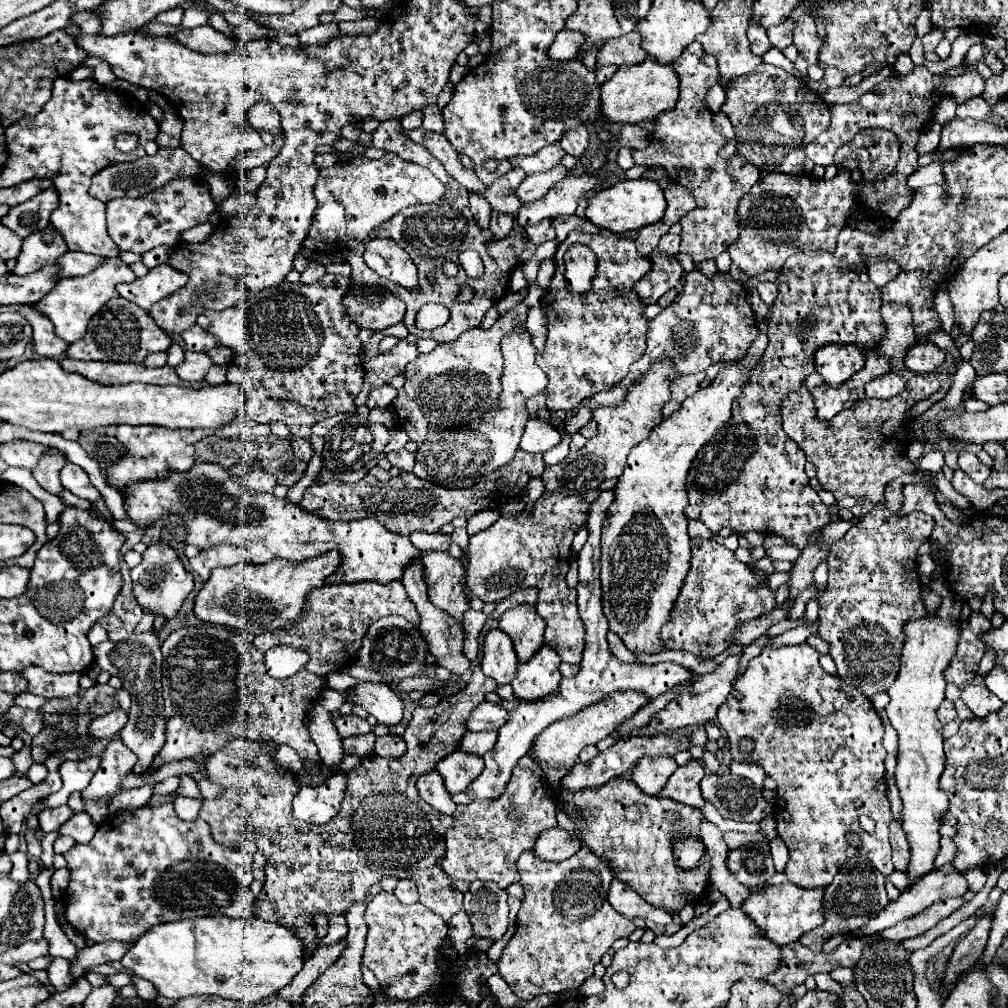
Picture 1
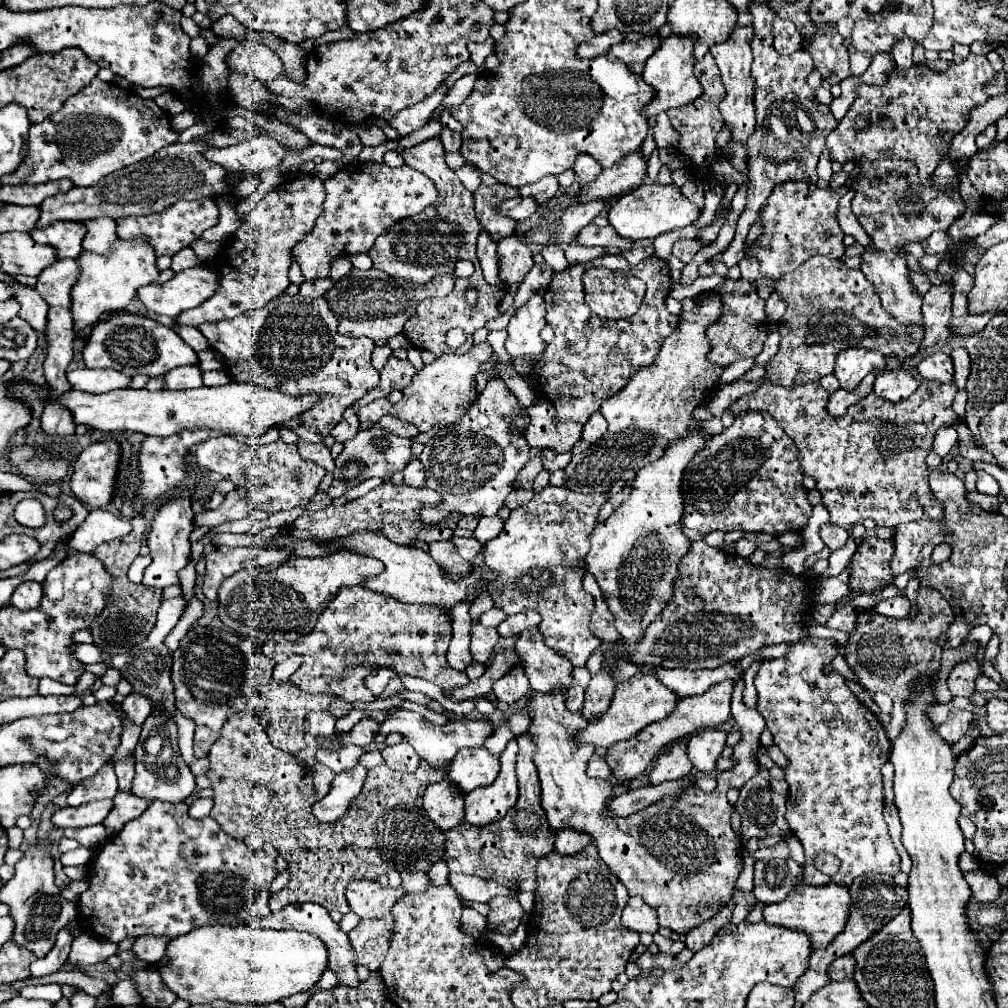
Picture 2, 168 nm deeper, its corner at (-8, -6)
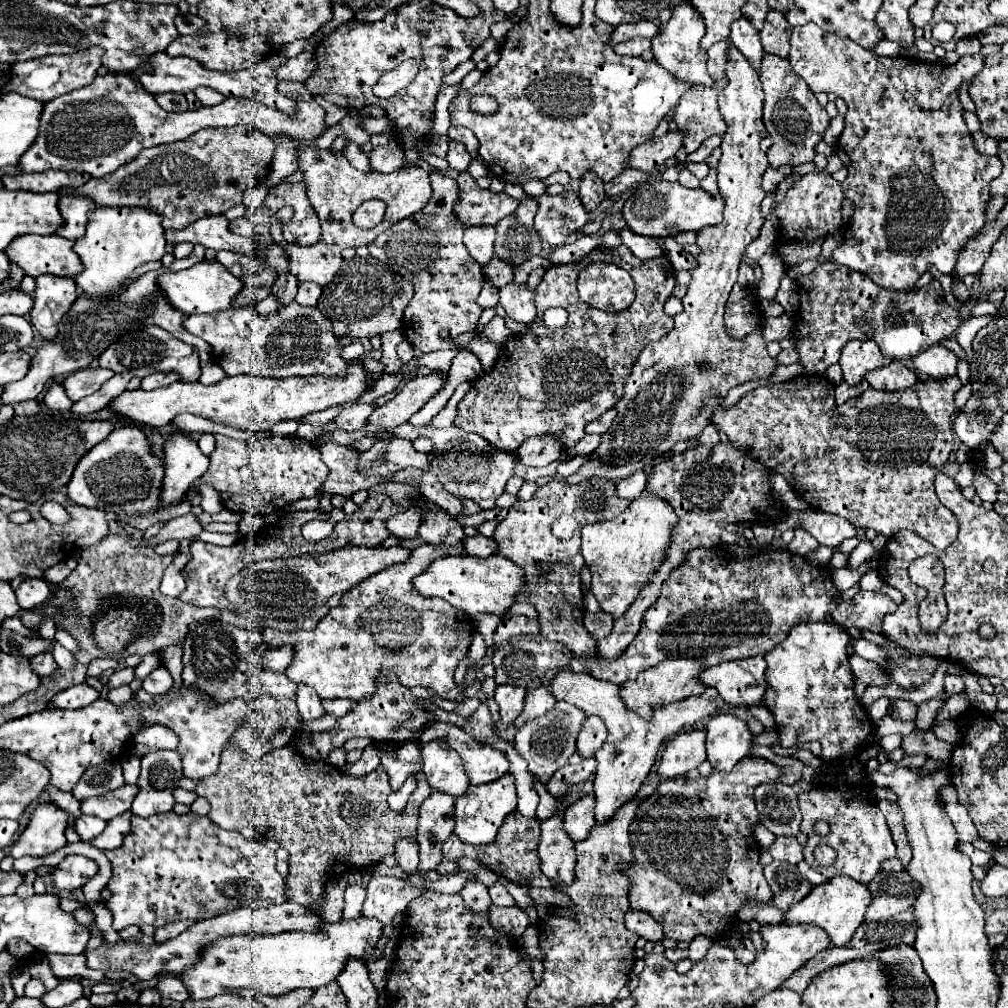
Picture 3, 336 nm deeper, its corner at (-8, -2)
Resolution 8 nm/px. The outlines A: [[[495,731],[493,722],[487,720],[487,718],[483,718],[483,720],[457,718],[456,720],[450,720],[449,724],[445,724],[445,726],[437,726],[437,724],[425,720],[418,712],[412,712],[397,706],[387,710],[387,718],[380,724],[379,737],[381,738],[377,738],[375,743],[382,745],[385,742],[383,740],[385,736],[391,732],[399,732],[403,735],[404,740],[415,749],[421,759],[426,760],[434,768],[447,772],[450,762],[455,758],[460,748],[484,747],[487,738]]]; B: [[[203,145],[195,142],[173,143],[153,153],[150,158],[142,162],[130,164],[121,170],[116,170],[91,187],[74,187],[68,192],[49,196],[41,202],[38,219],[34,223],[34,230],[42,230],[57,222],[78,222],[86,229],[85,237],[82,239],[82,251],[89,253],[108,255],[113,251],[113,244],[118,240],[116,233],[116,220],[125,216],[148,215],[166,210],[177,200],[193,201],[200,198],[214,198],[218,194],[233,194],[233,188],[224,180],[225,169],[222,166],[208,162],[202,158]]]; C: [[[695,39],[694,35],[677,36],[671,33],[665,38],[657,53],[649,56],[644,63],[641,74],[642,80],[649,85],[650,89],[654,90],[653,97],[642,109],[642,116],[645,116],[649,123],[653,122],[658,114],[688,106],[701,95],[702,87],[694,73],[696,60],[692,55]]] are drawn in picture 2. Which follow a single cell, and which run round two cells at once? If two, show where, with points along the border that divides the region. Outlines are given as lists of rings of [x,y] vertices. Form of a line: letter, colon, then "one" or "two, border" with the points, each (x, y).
A: one
B: two, border (115, 220), (108, 216), (97, 216), (78, 222)
C: one

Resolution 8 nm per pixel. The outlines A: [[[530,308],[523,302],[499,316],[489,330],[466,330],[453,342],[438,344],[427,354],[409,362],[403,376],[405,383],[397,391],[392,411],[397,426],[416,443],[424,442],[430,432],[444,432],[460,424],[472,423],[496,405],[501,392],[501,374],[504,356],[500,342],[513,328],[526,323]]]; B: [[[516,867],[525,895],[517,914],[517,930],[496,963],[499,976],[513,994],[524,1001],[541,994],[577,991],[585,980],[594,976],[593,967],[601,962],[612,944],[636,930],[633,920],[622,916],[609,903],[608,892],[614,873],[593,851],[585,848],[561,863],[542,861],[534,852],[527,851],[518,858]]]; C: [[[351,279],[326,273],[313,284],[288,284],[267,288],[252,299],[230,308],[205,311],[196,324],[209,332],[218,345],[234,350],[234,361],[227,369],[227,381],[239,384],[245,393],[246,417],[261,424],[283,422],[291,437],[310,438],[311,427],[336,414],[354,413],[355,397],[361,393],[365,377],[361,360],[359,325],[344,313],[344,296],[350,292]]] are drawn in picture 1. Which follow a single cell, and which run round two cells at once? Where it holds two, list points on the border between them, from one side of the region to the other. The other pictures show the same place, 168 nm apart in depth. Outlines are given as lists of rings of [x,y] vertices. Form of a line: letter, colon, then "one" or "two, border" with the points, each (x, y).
A: one
B: one
C: one

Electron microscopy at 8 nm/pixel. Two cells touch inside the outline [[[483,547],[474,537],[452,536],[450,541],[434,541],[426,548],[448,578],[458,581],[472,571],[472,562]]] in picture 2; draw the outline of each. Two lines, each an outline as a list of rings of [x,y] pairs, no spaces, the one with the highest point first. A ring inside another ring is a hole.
[[[452,536],[450,543],[459,553],[461,558],[465,559],[466,562],[472,563],[477,554],[482,553],[484,545],[481,545],[479,541],[474,537],[461,538]]]
[[[434,541],[426,548],[440,569],[453,581],[461,580],[461,577],[466,576],[473,569],[472,563],[461,558],[450,541]]]

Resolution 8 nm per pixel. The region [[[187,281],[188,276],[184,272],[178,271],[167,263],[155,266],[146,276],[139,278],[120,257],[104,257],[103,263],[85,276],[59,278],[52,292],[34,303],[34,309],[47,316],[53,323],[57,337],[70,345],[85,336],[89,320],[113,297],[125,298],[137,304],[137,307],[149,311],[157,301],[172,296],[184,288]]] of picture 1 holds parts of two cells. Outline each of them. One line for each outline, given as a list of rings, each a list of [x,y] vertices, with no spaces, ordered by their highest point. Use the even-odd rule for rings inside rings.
[[[104,257],[103,263],[85,276],[59,278],[52,292],[34,303],[34,309],[47,316],[53,323],[57,337],[70,345],[85,336],[89,320],[104,307],[105,303],[109,303],[113,297],[120,297],[117,284],[131,283],[136,278],[138,277],[134,274],[134,270],[131,270],[120,257]]]
[[[161,263],[150,269],[146,276],[138,277],[131,283],[119,283],[116,287],[120,297],[149,311],[157,301],[184,288],[187,281],[188,276],[184,272],[167,263]]]

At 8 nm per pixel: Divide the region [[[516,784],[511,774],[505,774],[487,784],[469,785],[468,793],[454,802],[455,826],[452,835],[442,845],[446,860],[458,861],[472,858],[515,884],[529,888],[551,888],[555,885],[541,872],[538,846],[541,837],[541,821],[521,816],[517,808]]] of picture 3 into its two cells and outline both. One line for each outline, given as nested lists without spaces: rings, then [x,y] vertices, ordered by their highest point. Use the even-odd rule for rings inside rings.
[[[505,774],[487,784],[469,785],[468,793],[458,797],[454,802],[455,826],[452,832],[458,841],[466,845],[489,845],[497,836],[505,817],[515,813],[517,808],[516,784],[511,774]]]
[[[519,812],[510,814],[500,827],[495,840],[489,845],[466,845],[451,835],[448,841],[442,845],[442,855],[446,860],[458,861],[461,858],[472,858],[492,870],[497,876],[502,876],[515,884],[522,884],[529,888],[551,888],[555,885],[541,872],[541,859],[538,854],[538,846],[541,837],[541,821],[521,816]]]

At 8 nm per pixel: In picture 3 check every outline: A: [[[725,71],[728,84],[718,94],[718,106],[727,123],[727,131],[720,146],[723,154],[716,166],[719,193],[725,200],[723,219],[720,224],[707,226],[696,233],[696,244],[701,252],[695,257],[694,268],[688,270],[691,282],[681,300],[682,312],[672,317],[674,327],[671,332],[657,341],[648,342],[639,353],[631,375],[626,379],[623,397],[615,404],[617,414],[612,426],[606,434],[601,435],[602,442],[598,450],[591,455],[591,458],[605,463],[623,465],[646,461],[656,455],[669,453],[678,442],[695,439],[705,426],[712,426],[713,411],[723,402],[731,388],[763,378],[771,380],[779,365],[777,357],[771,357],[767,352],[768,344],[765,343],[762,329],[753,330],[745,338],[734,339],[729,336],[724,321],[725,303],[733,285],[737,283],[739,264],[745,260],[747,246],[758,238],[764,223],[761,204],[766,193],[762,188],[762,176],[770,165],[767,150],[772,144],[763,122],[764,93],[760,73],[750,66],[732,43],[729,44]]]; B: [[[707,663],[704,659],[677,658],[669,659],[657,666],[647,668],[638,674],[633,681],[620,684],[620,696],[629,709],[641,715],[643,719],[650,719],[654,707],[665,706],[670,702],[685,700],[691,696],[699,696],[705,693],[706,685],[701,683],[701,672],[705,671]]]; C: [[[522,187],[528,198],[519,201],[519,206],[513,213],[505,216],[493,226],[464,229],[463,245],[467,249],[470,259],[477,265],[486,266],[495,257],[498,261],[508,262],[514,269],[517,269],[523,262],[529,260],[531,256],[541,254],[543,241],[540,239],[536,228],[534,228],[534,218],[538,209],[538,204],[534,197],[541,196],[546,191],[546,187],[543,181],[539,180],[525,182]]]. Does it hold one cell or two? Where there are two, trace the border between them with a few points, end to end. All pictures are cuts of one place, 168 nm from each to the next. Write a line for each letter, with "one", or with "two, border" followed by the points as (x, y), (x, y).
A: one
B: one
C: two, border (495, 225), (494, 241), (494, 256)

